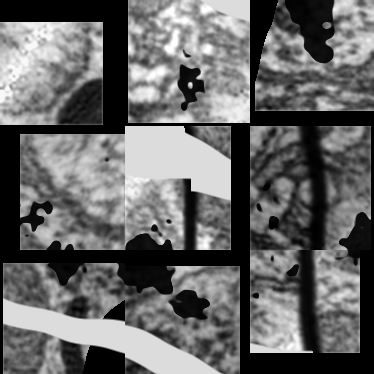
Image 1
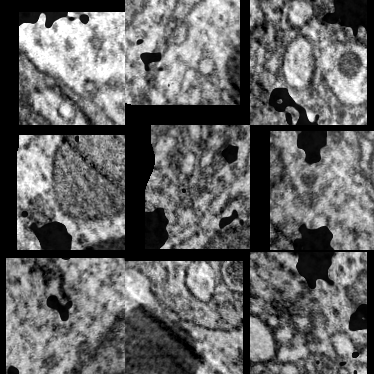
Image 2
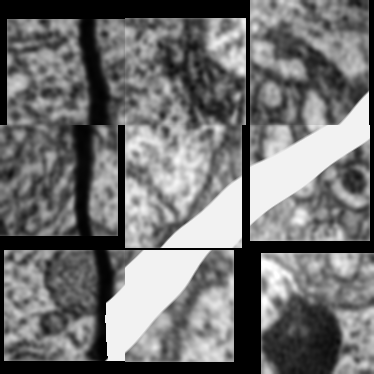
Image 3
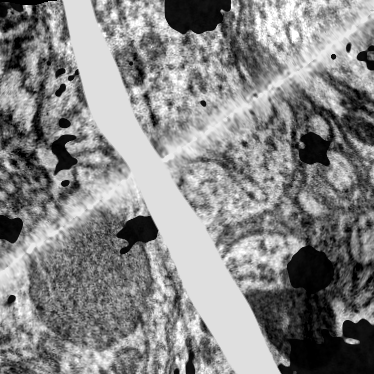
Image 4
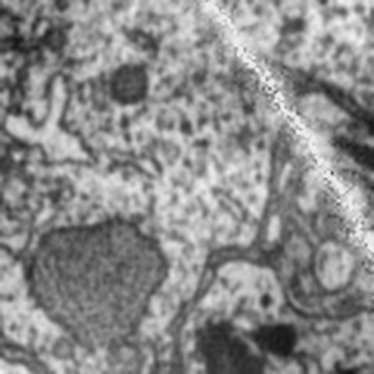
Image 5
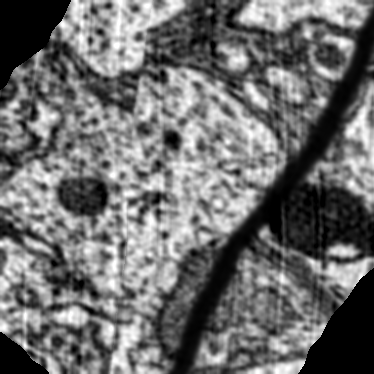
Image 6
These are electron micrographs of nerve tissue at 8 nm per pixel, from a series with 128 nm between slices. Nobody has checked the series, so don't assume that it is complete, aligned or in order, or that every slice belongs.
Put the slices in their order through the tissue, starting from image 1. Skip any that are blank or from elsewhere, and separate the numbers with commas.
1, 2, 3, 4, 5, 6

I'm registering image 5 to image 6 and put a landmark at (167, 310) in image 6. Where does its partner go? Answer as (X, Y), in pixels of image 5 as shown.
(61, 233)

